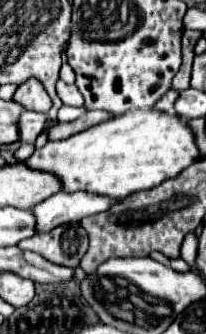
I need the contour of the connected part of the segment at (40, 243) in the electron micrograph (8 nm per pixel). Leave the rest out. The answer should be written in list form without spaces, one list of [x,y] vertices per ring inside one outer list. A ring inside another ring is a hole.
[[[78,223],[60,225],[48,233],[38,233],[36,237],[20,241],[18,247],[34,251],[56,265],[76,267],[88,249],[88,233]]]

